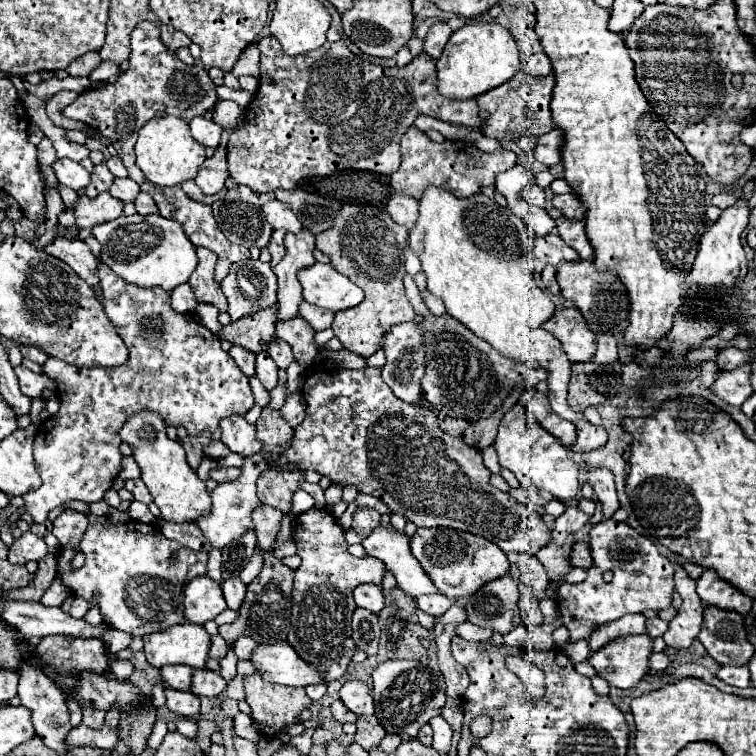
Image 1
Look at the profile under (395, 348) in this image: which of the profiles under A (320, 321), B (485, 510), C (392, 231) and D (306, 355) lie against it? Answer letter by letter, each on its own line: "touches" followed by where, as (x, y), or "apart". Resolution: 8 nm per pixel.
A: apart
B: touches (391, 389)
C: touches (401, 323)
D: apart

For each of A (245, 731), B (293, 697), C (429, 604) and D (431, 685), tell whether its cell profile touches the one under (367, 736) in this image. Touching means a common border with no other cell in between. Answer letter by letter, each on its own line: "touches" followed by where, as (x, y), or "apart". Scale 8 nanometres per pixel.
A: apart
B: apart
C: apart
D: touches (380, 723)

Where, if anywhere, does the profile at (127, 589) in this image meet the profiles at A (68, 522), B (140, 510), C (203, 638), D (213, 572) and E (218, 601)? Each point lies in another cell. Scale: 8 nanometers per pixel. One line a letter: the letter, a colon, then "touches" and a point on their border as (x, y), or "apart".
A: touches (81, 534)
B: touches (142, 521)
C: touches (166, 629)
D: touches (206, 563)
E: touches (183, 604)

